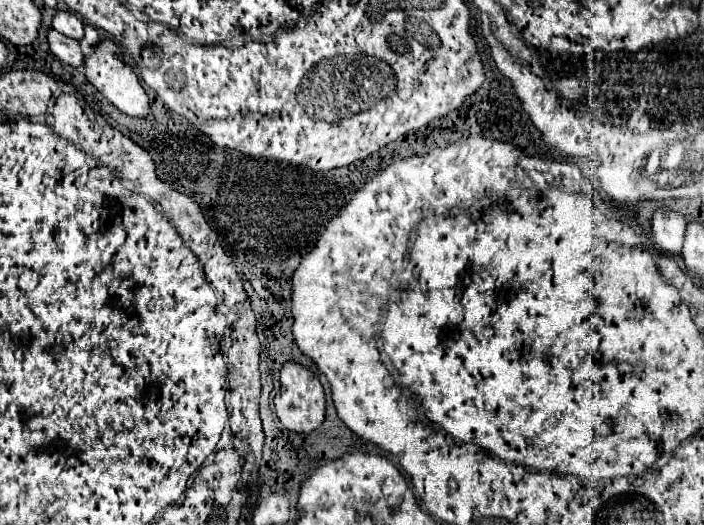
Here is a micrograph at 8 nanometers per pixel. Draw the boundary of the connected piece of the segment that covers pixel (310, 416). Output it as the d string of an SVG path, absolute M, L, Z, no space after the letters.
M287 360L281 368L281 392L275 396L273 400L275 404L275 412L279 416L279 420L283 422L285 428L293 430L293 432L313 432L315 428L321 426L323 418L325 418L325 394L323 394L323 386L319 382L319 378L315 378L315 374L305 368L303 364L295 362L295 360Z

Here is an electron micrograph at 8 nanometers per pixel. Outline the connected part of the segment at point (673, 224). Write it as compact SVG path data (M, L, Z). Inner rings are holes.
M657 210L653 214L653 238L669 254L681 256L685 242L685 218L673 210Z

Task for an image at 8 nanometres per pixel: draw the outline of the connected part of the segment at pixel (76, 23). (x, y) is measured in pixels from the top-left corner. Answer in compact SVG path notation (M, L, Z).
M57 10L51 26L69 38L75 38L75 40L83 38L83 22L71 10Z

